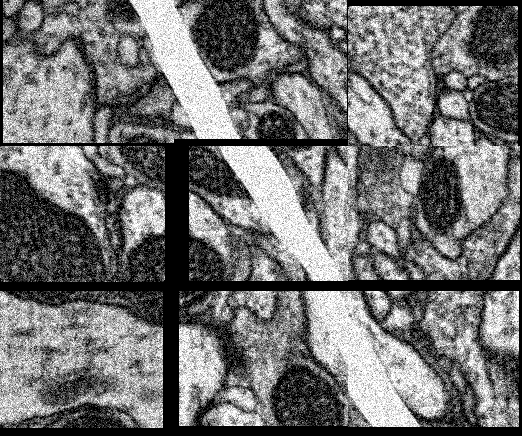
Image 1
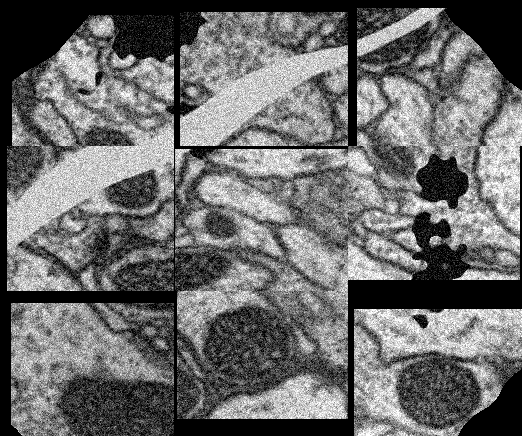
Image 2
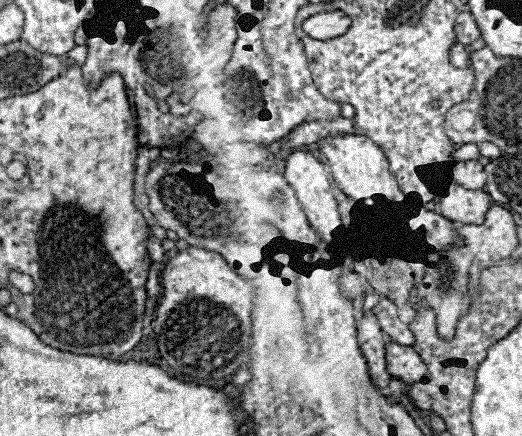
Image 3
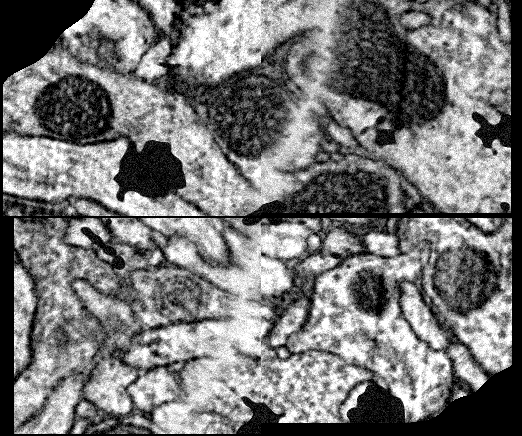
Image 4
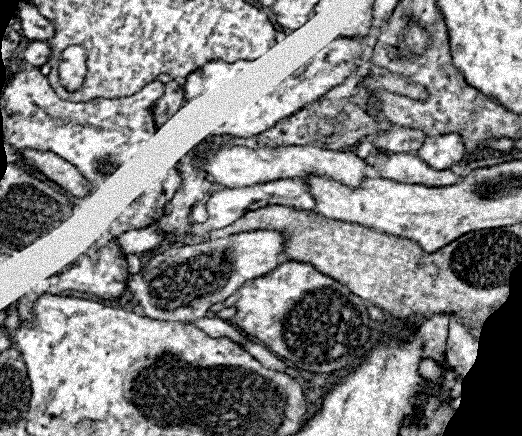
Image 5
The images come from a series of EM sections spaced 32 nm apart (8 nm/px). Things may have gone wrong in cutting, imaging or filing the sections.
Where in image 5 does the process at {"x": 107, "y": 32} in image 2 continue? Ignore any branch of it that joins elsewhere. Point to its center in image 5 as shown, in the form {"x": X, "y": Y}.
{"x": 37, "y": 54}

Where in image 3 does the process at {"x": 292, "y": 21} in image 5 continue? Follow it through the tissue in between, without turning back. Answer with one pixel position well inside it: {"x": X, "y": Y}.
{"x": 458, "y": 204}

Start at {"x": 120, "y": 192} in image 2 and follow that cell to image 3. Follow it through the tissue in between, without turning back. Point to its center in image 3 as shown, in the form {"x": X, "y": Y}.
{"x": 247, "y": 103}

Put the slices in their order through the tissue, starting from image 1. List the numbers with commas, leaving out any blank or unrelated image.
1, 2, 3, 4, 5

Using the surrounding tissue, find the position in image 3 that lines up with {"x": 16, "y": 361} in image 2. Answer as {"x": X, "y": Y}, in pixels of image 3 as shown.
{"x": 42, "y": 152}

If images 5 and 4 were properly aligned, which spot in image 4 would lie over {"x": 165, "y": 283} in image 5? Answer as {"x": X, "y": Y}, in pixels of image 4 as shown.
{"x": 371, "y": 202}

